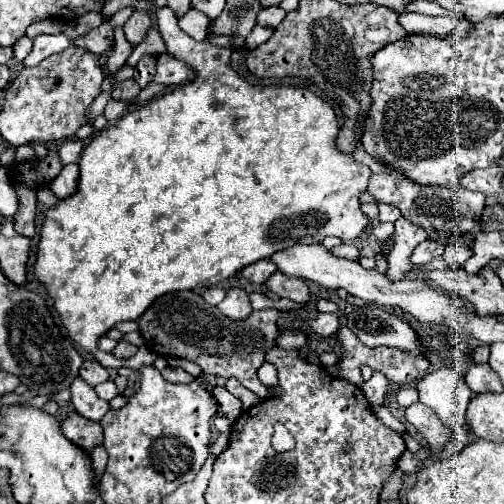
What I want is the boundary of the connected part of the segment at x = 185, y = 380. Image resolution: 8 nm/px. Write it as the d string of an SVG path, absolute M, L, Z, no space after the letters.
M165 368L161 374L163 374L163 378L167 382L173 382L173 384L189 384L189 382L193 382L193 376L189 372L181 370L181 368Z

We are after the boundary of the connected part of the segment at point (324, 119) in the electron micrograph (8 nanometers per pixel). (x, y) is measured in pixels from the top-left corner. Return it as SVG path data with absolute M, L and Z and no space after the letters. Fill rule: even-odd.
M155 8L157 14L157 24L161 28L161 34L165 38L167 50L171 56L187 62L189 66L195 68L197 80L189 82L183 86L183 102L181 98L181 88L175 88L169 94L163 94L159 98L153 98L147 106L129 112L127 116L115 120L109 124L105 130L101 130L83 150L81 160L79 160L79 190L75 190L75 196L71 194L69 198L59 200L55 206L51 206L45 214L45 226L41 228L41 238L37 244L37 260L33 266L33 276L37 282L41 282L53 300L53 308L57 310L61 324L67 328L71 340L89 352L103 368L128 367L140 369L143 365L152 365L157 358L157 354L149 350L146 346L139 347L135 356L128 359L111 358L111 354L105 354L99 350L99 338L105 336L115 324L127 322L127 320L137 320L153 302L155 298L169 294L169 292L179 292L179 290L195 290L195 288L211 288L229 276L233 276L237 270L253 264L255 260L269 258L279 250L291 248L295 244L319 244L323 242L325 236L337 236L343 242L353 242L363 234L367 228L369 220L361 212L361 202L359 194L367 190L369 182L369 168L363 164L357 164L353 156L347 156L335 148L335 136L339 132L337 116L335 110L321 98L317 98L313 92L305 88L293 88L293 86L251 86L243 78L237 76L237 72L229 66L232 50L213 46L211 42L195 42L189 34L185 34L171 8ZM205 104L223 104L227 108L203 108Z

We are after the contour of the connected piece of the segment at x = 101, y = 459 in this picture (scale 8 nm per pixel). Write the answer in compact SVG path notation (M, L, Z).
M103 446L95 448L95 452L91 452L91 460L93 460L93 486L97 486L101 476L103 476L105 464L107 464L107 452L105 452L105 448Z

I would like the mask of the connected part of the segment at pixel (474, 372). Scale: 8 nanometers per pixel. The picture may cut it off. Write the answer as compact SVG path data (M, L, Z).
M473 364L465 370L467 386L471 388L473 394L483 394L483 392L503 392L503 386L499 384L499 376L491 372L489 364Z

